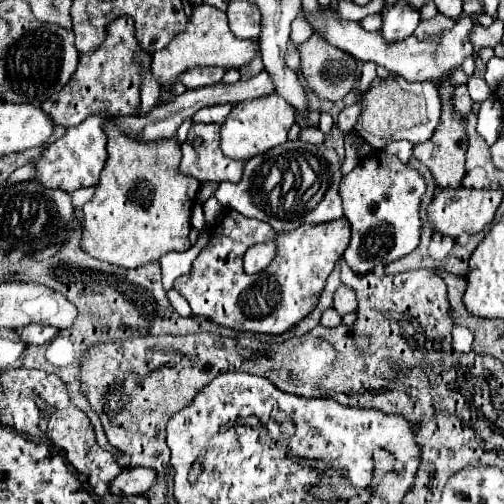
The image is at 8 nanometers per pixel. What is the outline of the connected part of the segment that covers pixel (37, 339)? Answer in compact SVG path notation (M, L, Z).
M29 324L29 326L23 326L21 330L21 340L25 344L49 344L55 336L57 336L57 328L53 326L39 326L39 324Z

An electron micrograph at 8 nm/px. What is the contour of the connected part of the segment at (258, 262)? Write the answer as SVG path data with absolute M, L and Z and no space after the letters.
M263 242L251 246L245 254L245 272L255 274L261 272L275 258L275 242Z

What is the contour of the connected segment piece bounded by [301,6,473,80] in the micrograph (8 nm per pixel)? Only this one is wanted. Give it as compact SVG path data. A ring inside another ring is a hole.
M319 6L315 14L301 12L301 18L305 18L311 24L313 32L321 34L333 46L353 54L357 60L373 60L375 64L385 66L389 72L395 72L407 80L437 80L443 74L451 74L455 68L459 68L463 64L463 60L467 56L473 54L473 46L469 42L469 30L473 26L471 16L459 18L455 28L445 32L439 40L425 40L425 42L419 42L415 36L409 36L399 42L387 42L383 38L381 30L367 32L367 30L363 30L363 26L359 22L343 20L335 10L323 8L323 6Z

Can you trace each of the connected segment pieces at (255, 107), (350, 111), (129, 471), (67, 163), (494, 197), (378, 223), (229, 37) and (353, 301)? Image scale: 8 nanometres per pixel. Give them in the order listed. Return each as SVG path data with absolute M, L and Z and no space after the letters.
M277 92L253 100L243 100L233 106L231 114L225 118L221 126L221 150L229 158L245 162L255 154L265 154L273 146L283 144L293 124L295 124L295 108Z
M351 104L351 106L343 108L341 114L339 114L339 128L341 128L341 132L353 130L359 114L361 114L361 104Z
M123 468L109 484L111 494L117 496L131 496L137 494L141 496L147 486L151 486L151 482L155 482L155 470L151 468Z
M95 114L85 118L81 124L67 128L65 136L53 144L43 146L39 160L35 160L35 182L45 188L61 188L63 192L73 192L77 188L89 188L99 182L99 172L105 164L105 144L107 136L103 132L105 116Z
M445 188L441 192L437 192L433 204L429 206L429 220L433 222L433 230L441 232L445 236L451 238L461 238L463 234L475 234L479 230L483 230L487 224L491 224L497 206L501 204L501 196L503 190L491 190L491 188L483 188L483 190L475 190L475 188Z
M371 150L341 180L343 210L351 222L351 242L343 254L345 262L357 272L373 272L389 262L411 254L421 240L421 196L425 194L423 176L395 154Z
M207 4L195 6L191 20L187 22L187 30L175 36L163 50L153 54L151 72L161 84L173 84L175 78L193 66L223 66L223 68L241 68L243 64L251 62L255 54L259 54L257 40L243 40L237 38L227 22L227 16Z
M341 284L337 290L335 290L335 310L345 316L349 312L355 312L357 310L357 298L355 298L355 290L351 290L349 286Z

